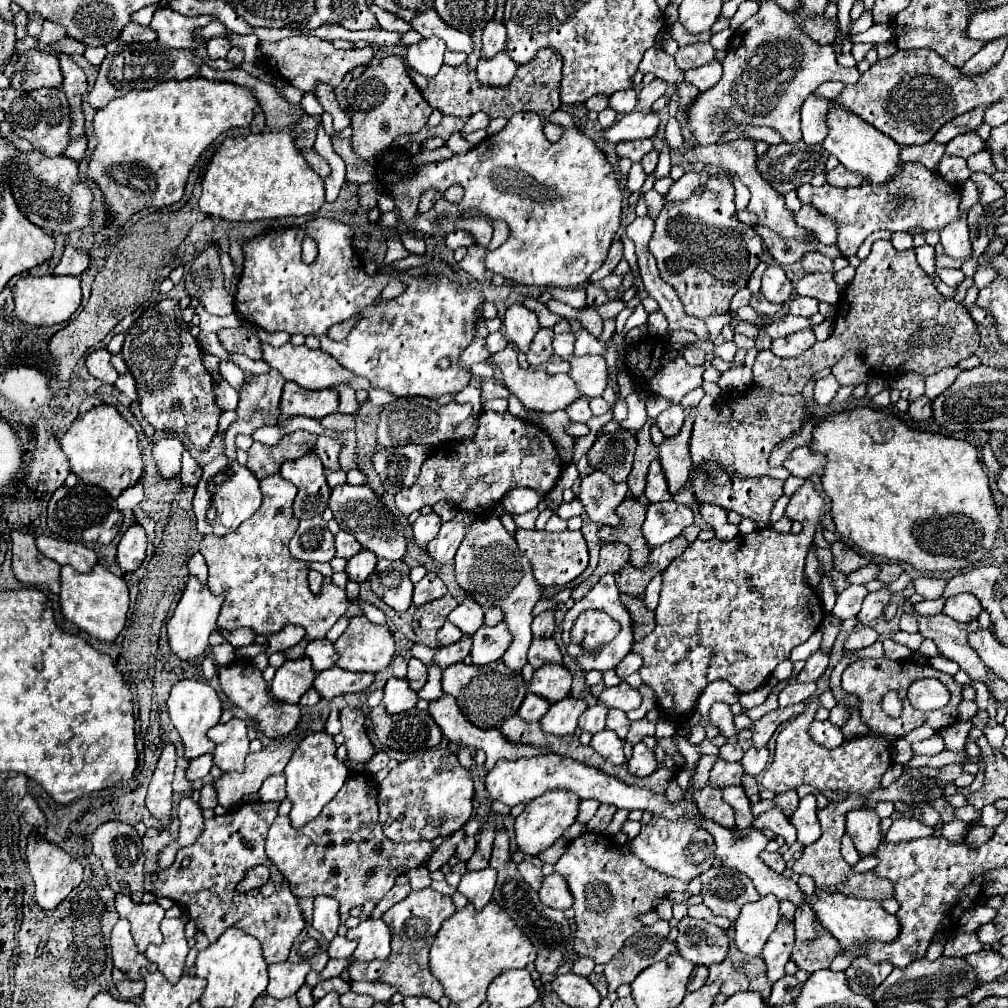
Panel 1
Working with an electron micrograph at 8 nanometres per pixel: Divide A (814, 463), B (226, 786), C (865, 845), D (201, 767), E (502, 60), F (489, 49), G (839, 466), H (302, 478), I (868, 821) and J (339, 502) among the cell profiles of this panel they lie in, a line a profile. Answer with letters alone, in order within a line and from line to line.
A
B
C I
D
E
F
G
H
J

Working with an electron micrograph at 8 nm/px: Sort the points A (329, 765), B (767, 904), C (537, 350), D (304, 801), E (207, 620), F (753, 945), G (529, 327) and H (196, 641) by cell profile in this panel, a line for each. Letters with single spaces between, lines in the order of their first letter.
A D
B F
C
E H
G

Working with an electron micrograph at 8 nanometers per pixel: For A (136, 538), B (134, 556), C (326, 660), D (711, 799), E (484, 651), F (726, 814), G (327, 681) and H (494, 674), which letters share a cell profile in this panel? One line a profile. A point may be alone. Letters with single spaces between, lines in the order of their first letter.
A B
C
D F
E
G
H

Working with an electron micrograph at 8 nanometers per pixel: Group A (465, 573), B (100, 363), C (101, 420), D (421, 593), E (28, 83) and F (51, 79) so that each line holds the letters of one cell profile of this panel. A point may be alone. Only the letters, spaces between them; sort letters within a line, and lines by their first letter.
A
B
C
D
E F

